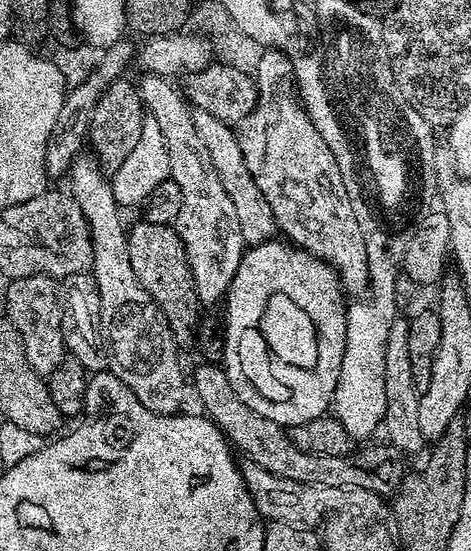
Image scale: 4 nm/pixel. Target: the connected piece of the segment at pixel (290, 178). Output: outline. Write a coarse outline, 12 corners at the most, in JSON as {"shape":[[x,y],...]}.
{"shape":[[259,55],[238,125],[279,231],[345,293],[370,278],[337,153]]}

